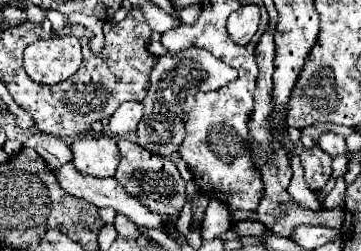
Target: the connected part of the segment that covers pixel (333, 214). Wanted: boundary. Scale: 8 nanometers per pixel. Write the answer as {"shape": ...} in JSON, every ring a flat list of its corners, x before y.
{"shape":[[265,31,257,43,255,49,257,55,257,67,259,67,259,77,257,77,257,87,255,87,255,103,253,103,253,111,251,111,251,119,247,121,249,127,249,151,253,157,253,167,257,167,257,171,261,173,261,181,265,185,261,203,255,211,241,211,241,209,229,209,231,213,231,221,259,221,263,223,267,229,277,229,283,227,287,235,291,235,291,227,295,225,323,225,331,228,341,229,345,220,345,212,341,207,331,210,315,212,305,207,299,207,287,193,289,181,291,181,291,165,289,165,289,153,287,149,279,143,279,139,273,135,273,127,271,127,271,115,273,115,273,59,275,59,275,43,273,43,273,31]]}

